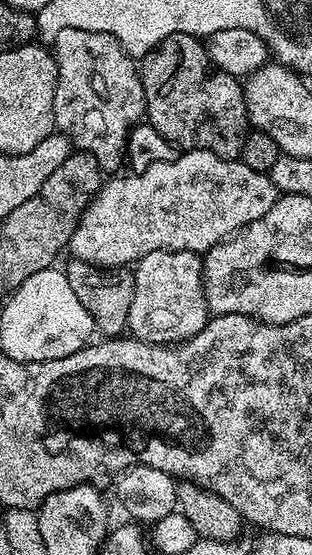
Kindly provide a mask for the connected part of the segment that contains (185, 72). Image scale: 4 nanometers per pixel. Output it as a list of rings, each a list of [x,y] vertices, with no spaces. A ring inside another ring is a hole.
[[[181,32],[170,34],[170,38],[166,38],[153,52],[139,61],[138,67],[146,94],[147,123],[162,138],[180,150],[212,151],[228,160],[235,160],[241,155],[250,131],[244,85],[236,77],[224,73],[212,64],[205,45],[197,37]]]

